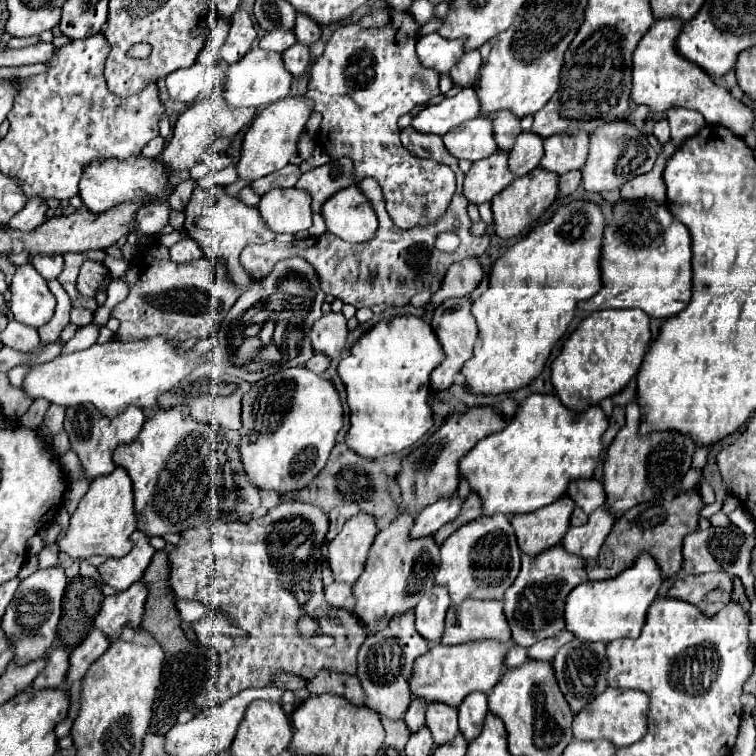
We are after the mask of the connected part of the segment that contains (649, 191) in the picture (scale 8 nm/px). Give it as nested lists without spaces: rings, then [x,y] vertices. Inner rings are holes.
[[[667,142],[667,146],[663,148],[661,156],[657,158],[655,166],[651,172],[637,176],[633,180],[629,180],[627,184],[623,184],[621,188],[621,198],[625,200],[639,200],[639,198],[653,198],[659,204],[665,204],[665,184],[663,184],[663,168],[667,158],[677,150],[677,146],[673,142]]]

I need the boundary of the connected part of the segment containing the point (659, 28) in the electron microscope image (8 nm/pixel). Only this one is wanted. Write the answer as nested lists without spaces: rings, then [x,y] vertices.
[[[661,18],[649,28],[649,32],[641,38],[635,54],[633,54],[633,88],[631,100],[635,104],[647,104],[651,110],[665,112],[673,106],[693,108],[703,114],[707,124],[719,124],[729,128],[737,136],[745,136],[755,124],[755,112],[743,104],[741,100],[733,98],[727,88],[721,88],[713,82],[705,70],[697,64],[687,60],[677,52],[677,36],[681,32],[683,20],[681,18]]]

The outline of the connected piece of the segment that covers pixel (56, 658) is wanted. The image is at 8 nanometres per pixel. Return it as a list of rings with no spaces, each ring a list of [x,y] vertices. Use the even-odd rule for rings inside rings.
[[[57,646],[47,660],[47,666],[33,680],[33,688],[61,688],[65,684],[65,674],[69,670],[69,654],[65,646]]]

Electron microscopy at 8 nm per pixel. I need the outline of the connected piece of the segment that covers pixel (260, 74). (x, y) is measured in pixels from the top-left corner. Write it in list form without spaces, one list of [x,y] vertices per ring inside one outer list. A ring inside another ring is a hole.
[[[253,48],[239,62],[227,68],[227,84],[225,84],[223,96],[233,106],[255,106],[257,110],[263,110],[271,102],[285,98],[289,94],[291,82],[293,82],[293,76],[289,74],[289,70],[285,70],[281,54]]]

